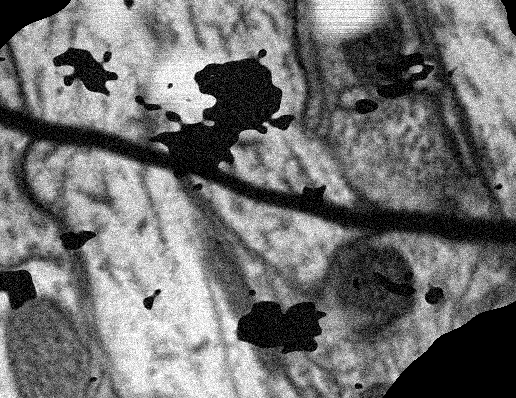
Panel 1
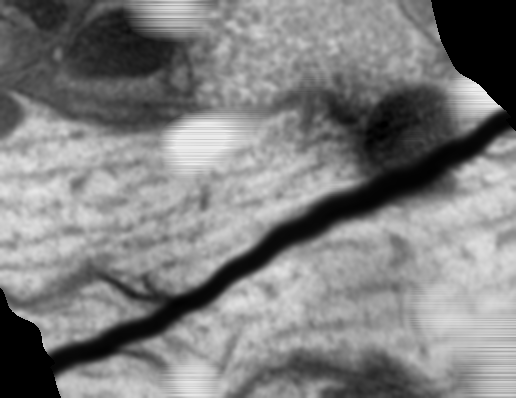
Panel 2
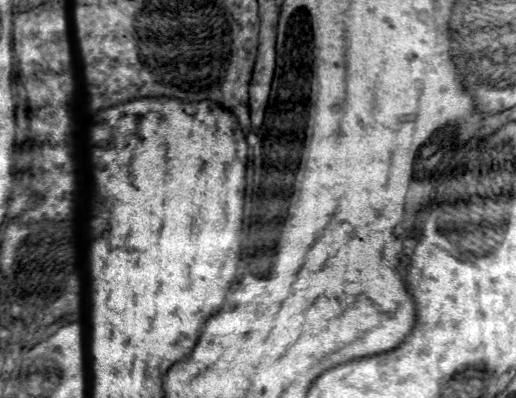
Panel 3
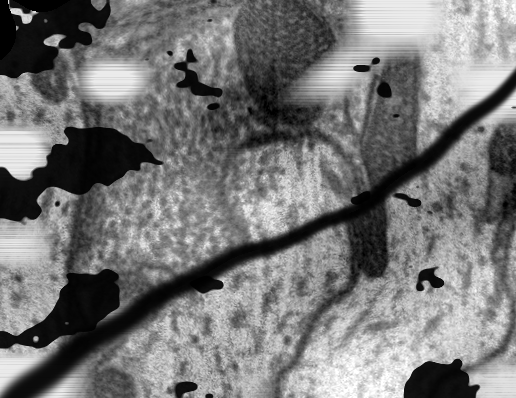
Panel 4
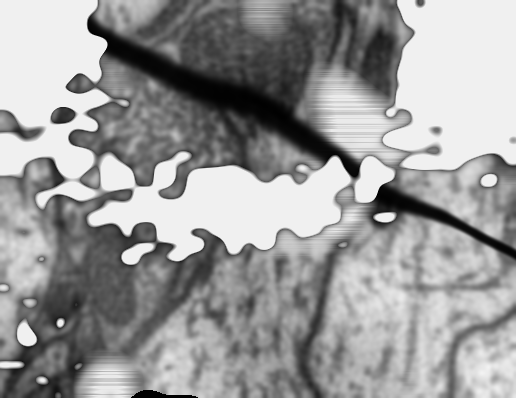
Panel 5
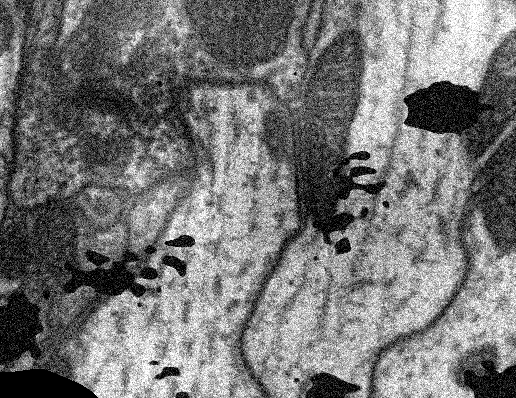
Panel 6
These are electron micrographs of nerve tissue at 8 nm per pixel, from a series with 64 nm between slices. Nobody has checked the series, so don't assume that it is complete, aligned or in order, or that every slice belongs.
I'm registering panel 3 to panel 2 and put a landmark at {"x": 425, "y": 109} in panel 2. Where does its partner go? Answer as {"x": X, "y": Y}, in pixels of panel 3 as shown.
{"x": 173, "y": 19}

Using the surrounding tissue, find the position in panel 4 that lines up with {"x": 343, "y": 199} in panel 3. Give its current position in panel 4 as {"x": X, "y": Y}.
{"x": 427, "y": 179}

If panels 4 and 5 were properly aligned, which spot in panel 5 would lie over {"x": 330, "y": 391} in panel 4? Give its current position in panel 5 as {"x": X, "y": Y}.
{"x": 356, "y": 357}

